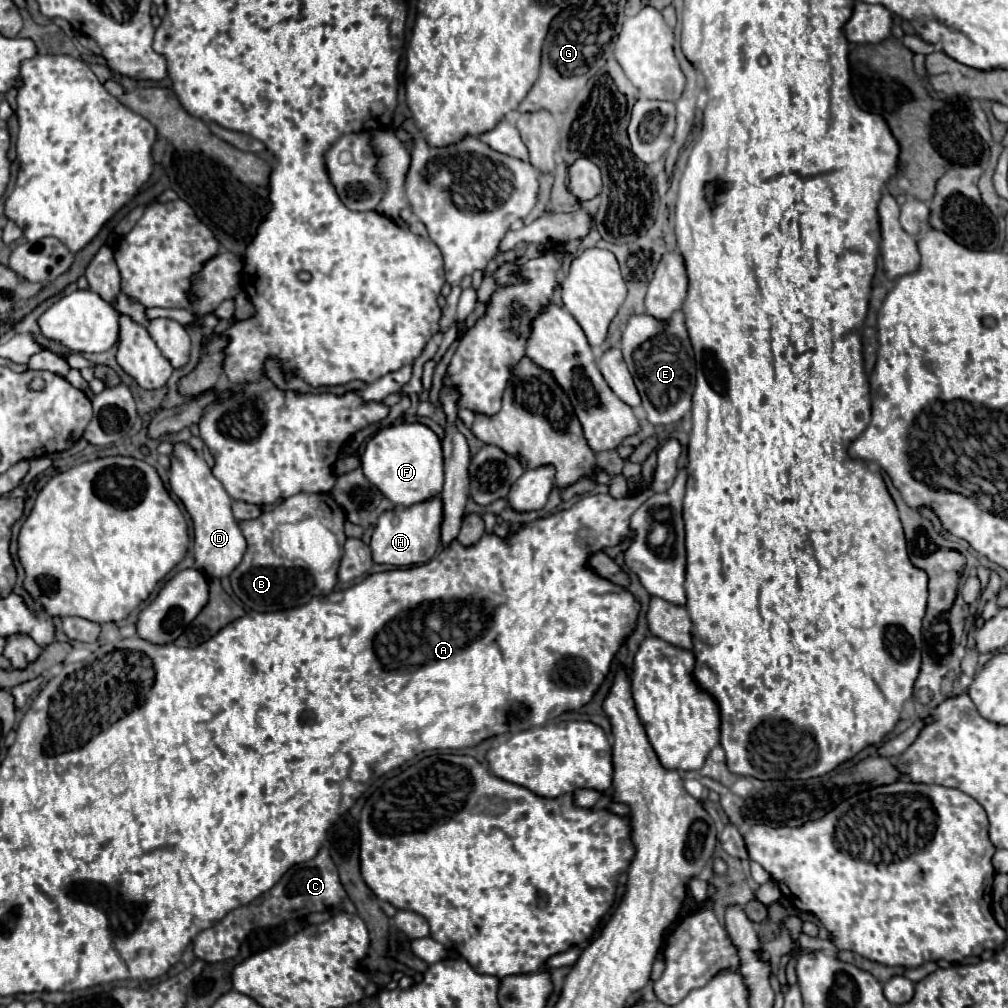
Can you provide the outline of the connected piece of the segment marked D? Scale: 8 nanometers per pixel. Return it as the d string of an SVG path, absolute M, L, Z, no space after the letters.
M184 441L174 443L174 451L170 455L170 489L184 503L194 523L196 569L210 577L230 575L246 551L246 539L232 515L230 495L212 475L212 469L206 465L206 461Z

